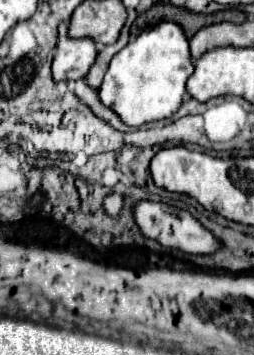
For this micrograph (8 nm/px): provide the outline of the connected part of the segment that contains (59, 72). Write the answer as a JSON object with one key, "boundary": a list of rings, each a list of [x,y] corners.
{"boundary":[[[67,23],[57,27],[57,57],[53,57],[53,81],[77,81],[83,79],[97,57],[97,47],[91,39],[67,37]]]}

